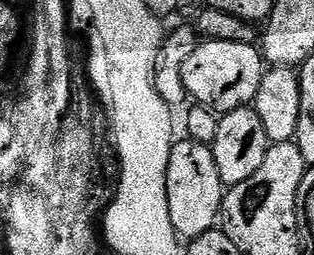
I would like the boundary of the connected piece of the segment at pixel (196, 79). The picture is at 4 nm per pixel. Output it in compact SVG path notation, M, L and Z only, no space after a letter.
M240 41L199 42L190 55L181 60L183 89L195 104L209 107L215 113L235 111L253 104L256 89L264 74L261 50L254 43Z

